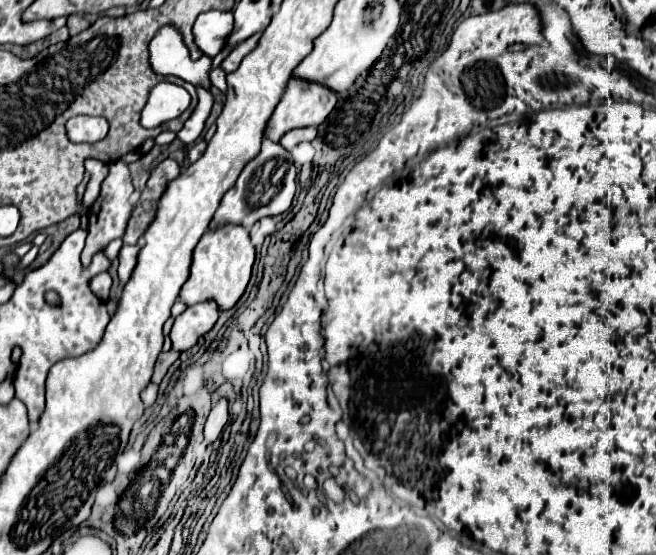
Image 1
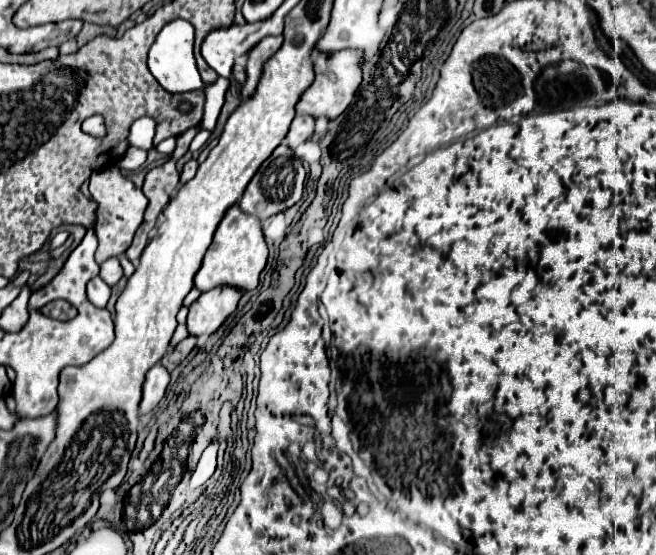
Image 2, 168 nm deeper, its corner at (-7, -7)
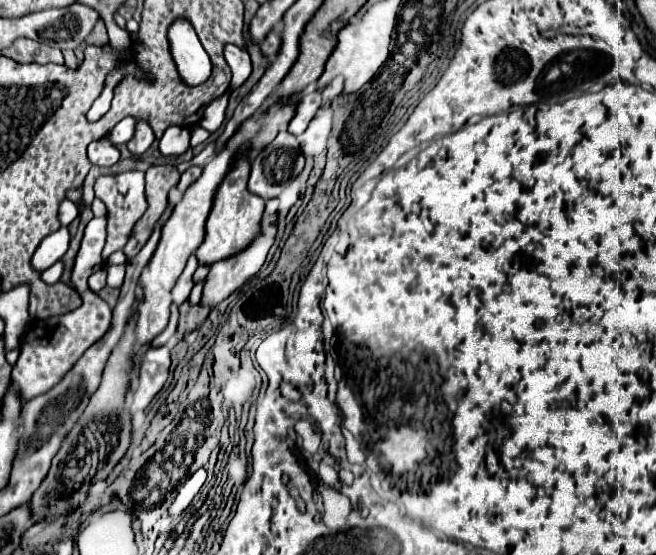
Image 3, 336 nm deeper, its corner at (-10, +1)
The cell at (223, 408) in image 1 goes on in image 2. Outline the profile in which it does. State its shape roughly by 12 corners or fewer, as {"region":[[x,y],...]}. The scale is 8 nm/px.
{"region":[[209,445],[193,472],[189,488],[203,485],[217,465],[217,447]]}

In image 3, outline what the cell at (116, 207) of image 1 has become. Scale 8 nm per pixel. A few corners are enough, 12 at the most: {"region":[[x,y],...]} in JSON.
{"region":[[144,173],[100,175],[94,193],[108,211],[102,257],[124,249],[144,215]]}

